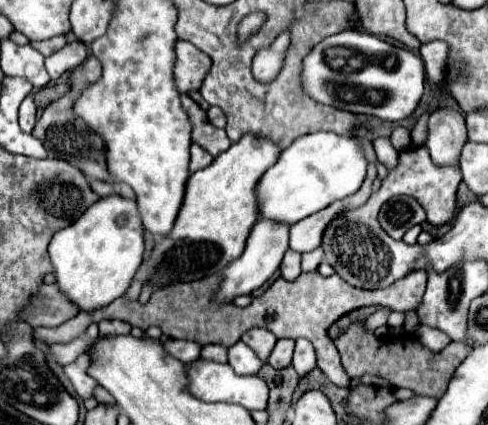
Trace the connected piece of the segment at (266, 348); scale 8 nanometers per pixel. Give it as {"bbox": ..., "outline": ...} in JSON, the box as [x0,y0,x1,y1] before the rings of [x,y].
{"bbox":[242,329,276,361],"outline":[[[250,329],[242,335],[242,341],[254,349],[254,353],[262,359],[262,361],[268,361],[272,349],[274,349],[274,343],[276,343],[276,337],[266,331],[266,329]]]}

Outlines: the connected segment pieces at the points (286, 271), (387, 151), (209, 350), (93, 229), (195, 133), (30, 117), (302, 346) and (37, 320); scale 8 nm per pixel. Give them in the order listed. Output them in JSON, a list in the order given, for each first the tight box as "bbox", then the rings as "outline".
[{"bbox":[280,251,302,281],"outline":[[[286,251],[284,259],[280,263],[280,273],[282,273],[282,277],[286,281],[294,281],[302,273],[302,269],[300,269],[300,253]]]},{"bbox":[373,137,399,169],"outline":[[[387,137],[378,138],[373,142],[378,160],[387,168],[393,169],[398,163],[399,152],[393,147]]]},{"bbox":[200,343,228,363],"outline":[[[210,343],[210,345],[204,345],[204,347],[202,347],[200,357],[210,359],[210,361],[216,361],[216,363],[226,363],[226,361],[228,361],[226,353],[228,353],[226,347],[222,347],[222,345],[218,345],[218,343]]]},{"bbox":[48,195,144,313],"outline":[[[120,195],[102,197],[72,225],[54,233],[48,251],[52,257],[56,285],[62,293],[66,293],[66,297],[70,297],[70,301],[74,301],[74,305],[78,305],[80,311],[92,313],[92,309],[110,305],[110,301],[126,293],[142,263],[144,239],[136,201],[122,199]]]},{"bbox":[182,95,230,157],"outline":[[[182,95],[182,105],[192,121],[192,141],[194,143],[204,147],[214,157],[218,157],[222,151],[226,151],[230,147],[230,139],[228,139],[226,131],[214,127],[208,121],[206,111],[202,111],[196,101],[192,101],[188,95]]]},{"bbox":[20,95,36,133],"outline":[[[28,95],[28,97],[22,101],[22,105],[20,105],[20,127],[22,127],[26,133],[30,133],[32,127],[34,127],[34,123],[36,123],[36,105],[34,105],[32,97]]]},{"bbox":[292,339,316,377],"outline":[[[296,339],[292,367],[298,371],[300,377],[304,377],[308,371],[316,367],[316,351],[308,339]]]},{"bbox":[20,283,78,327],"outline":[[[42,283],[38,287],[38,295],[32,297],[30,305],[20,311],[20,319],[32,327],[58,327],[76,313],[78,309],[60,293],[56,285]]]}]

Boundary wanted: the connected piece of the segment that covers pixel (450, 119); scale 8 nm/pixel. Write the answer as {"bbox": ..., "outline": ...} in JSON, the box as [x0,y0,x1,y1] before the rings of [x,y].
{"bbox":[426,109,466,165],"outline":[[[436,109],[428,121],[426,147],[438,165],[458,163],[460,151],[466,143],[466,125],[460,111]]]}

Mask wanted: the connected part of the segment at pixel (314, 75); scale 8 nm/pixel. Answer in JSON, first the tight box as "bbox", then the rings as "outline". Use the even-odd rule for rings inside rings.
{"bbox":[302,31,424,121],"outline":[[[342,31],[320,41],[310,55],[304,59],[302,83],[306,93],[336,109],[346,109],[352,113],[374,115],[384,121],[406,119],[422,99],[424,93],[424,61],[404,47],[396,47],[388,41],[378,39],[366,31]],[[340,85],[358,85],[364,89],[382,89],[386,93],[380,105],[370,103],[346,103],[338,99]]]}

